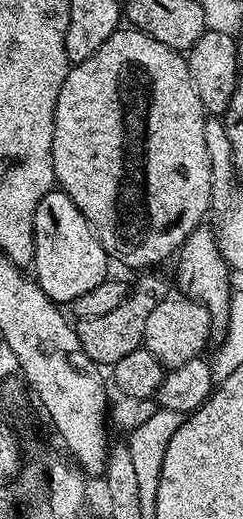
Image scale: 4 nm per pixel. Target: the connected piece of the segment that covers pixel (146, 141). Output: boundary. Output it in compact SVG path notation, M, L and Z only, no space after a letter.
M119 27L87 59L76 62L70 68L69 74L63 79L63 87L59 91L59 99L55 103L55 127L53 128L53 175L60 192L65 193L75 207L87 219L94 233L101 240L101 246L114 262L122 261L137 271L145 271L148 265L157 265L174 256L180 250L181 244L192 235L202 224L205 212L210 212L213 204L211 187L211 159L207 159L207 143L203 139L203 127L207 114L201 106L199 95L193 86L189 74L189 62L178 50L159 43L159 39L151 39L143 31L132 27Z

